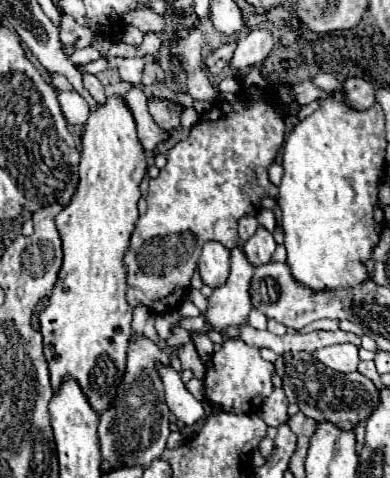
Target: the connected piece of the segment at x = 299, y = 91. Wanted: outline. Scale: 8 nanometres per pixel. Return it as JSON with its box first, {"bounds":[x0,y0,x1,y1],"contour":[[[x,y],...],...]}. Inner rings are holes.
{"bounds":[292,81,334,105],"contour":[[[312,81],[296,83],[296,85],[292,85],[292,91],[294,91],[294,97],[296,97],[296,101],[298,101],[300,105],[304,105],[304,103],[312,103],[312,101],[316,101],[316,99],[328,99],[328,97],[334,95],[334,93],[326,93],[326,91],[322,91],[322,89],[316,87]]]}

